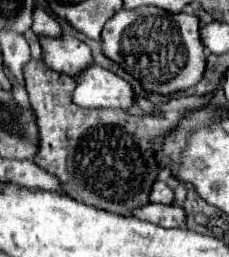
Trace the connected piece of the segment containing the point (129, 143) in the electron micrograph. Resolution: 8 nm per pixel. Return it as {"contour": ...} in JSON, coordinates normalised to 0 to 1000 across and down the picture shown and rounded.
{"contour":[[[131,226],[96,265],[96,288],[183,529],[183,576],[148,630],[175,654],[236,669],[271,700],[288,755],[341,786],[533,840],[568,840],[576,809],[646,794],[655,716],[672,716],[690,661],[664,545],[707,529],[707,514],[742,514],[760,459],[568,451],[541,428],[349,420],[306,389],[323,311],[210,265],[183,233]]]}

